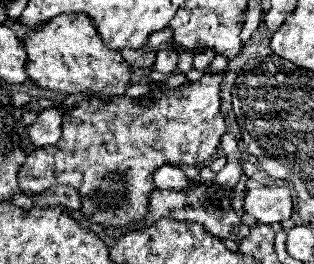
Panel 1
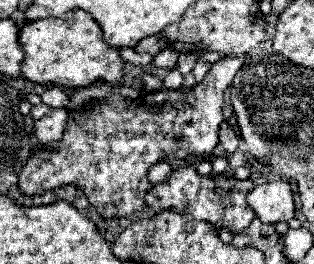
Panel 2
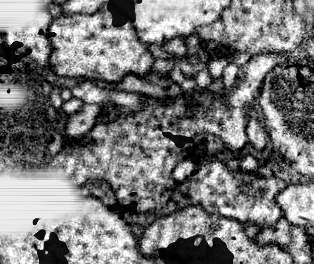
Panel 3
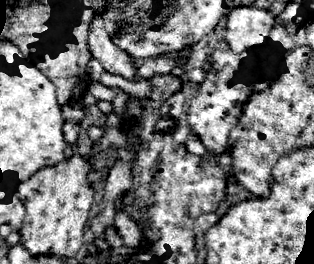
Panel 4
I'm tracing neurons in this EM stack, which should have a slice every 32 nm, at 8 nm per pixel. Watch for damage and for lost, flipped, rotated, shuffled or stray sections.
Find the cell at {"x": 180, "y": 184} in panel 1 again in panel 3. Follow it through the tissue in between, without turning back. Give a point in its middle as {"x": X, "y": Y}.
{"x": 184, "y": 171}

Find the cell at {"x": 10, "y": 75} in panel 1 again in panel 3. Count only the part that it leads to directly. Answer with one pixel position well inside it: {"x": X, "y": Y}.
{"x": 27, "y": 34}

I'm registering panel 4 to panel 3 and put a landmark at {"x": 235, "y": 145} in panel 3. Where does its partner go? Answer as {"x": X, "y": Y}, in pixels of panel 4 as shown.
{"x": 178, "y": 86}

